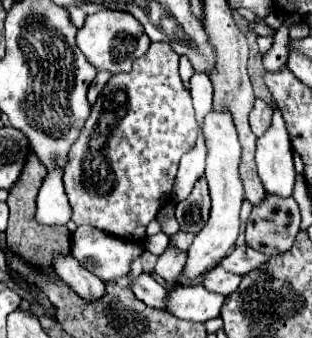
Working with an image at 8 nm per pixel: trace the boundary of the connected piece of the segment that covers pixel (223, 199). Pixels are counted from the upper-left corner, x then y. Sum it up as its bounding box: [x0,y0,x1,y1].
[184,108,244,280]

